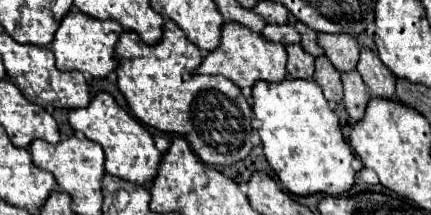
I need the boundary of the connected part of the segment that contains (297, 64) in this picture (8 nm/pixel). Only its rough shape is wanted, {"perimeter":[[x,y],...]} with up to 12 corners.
{"perimeter":[[300,44],[286,46],[290,78],[310,80],[314,56]]}

